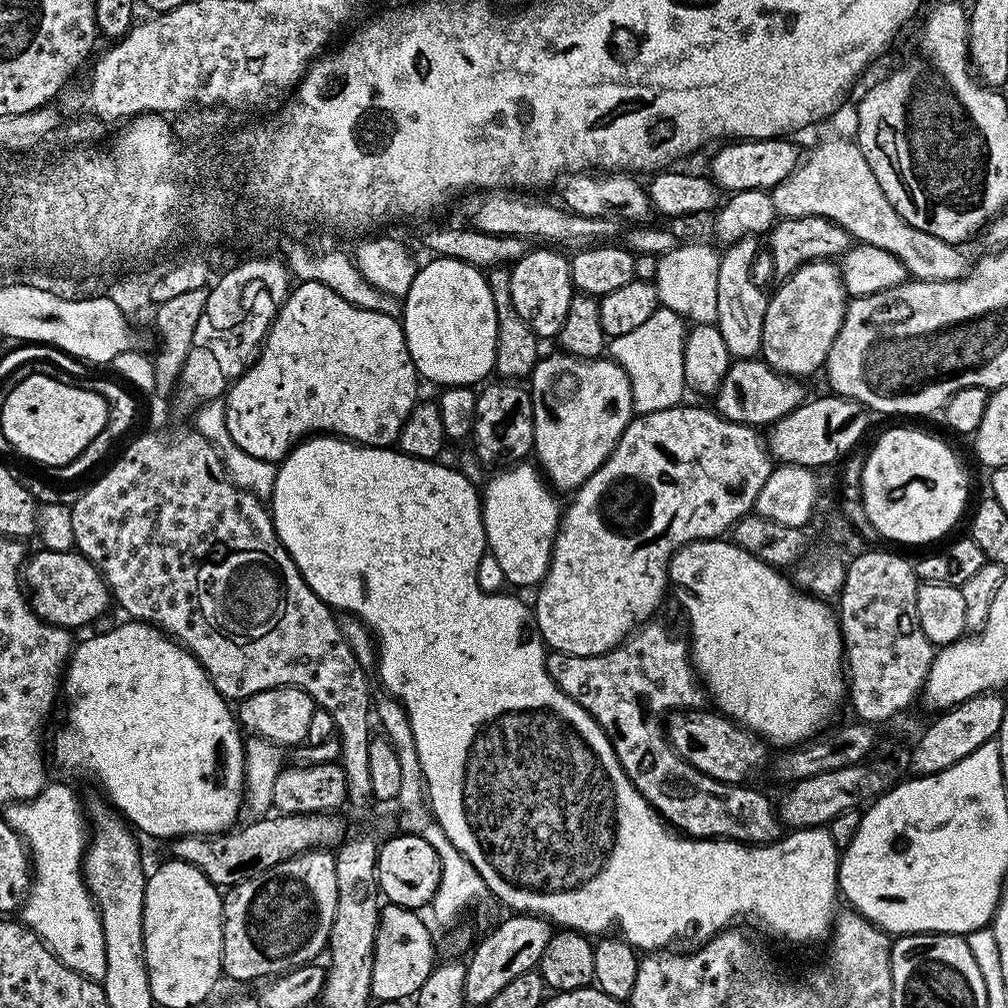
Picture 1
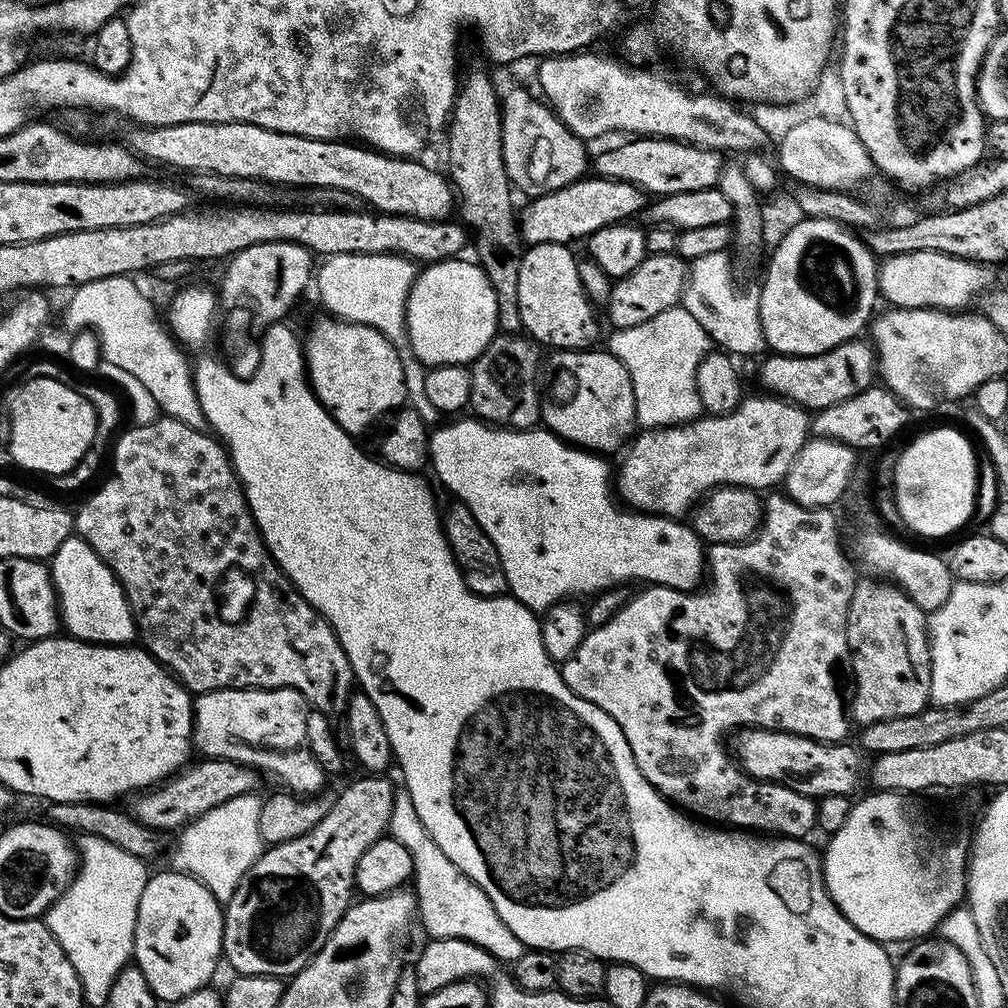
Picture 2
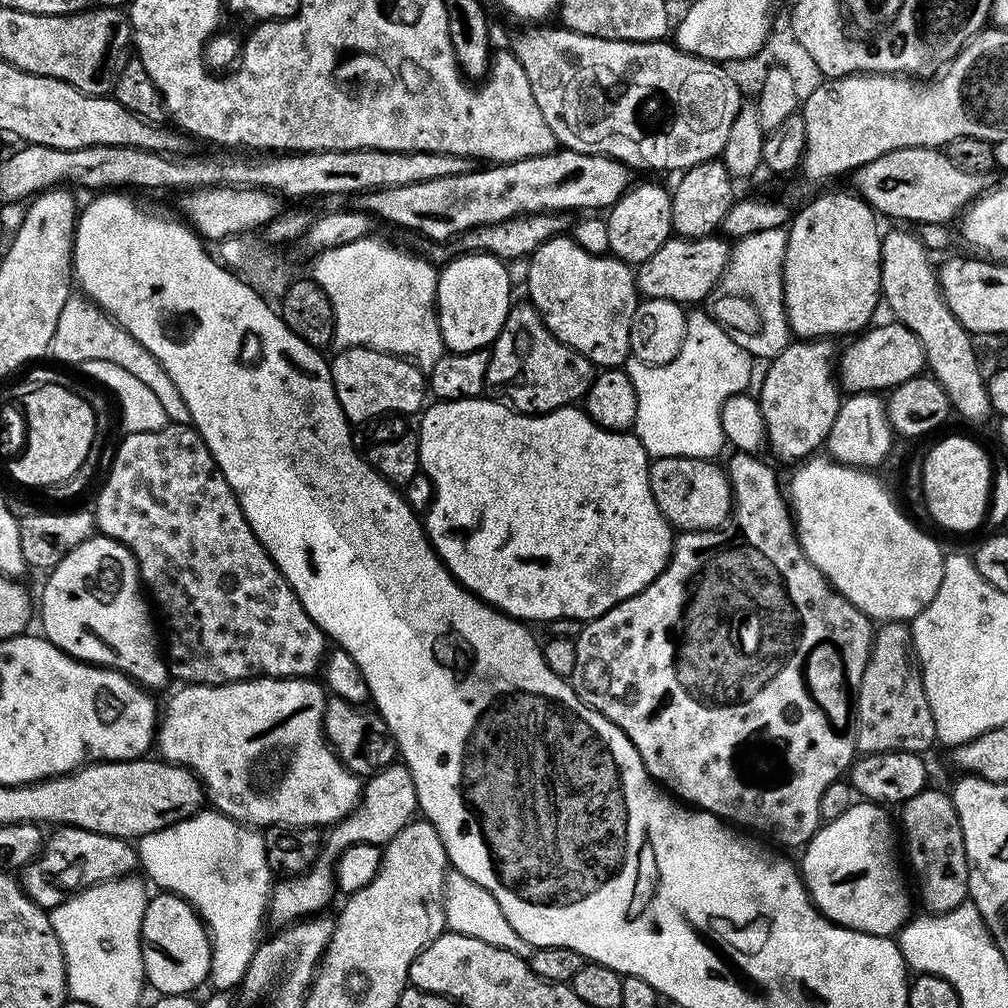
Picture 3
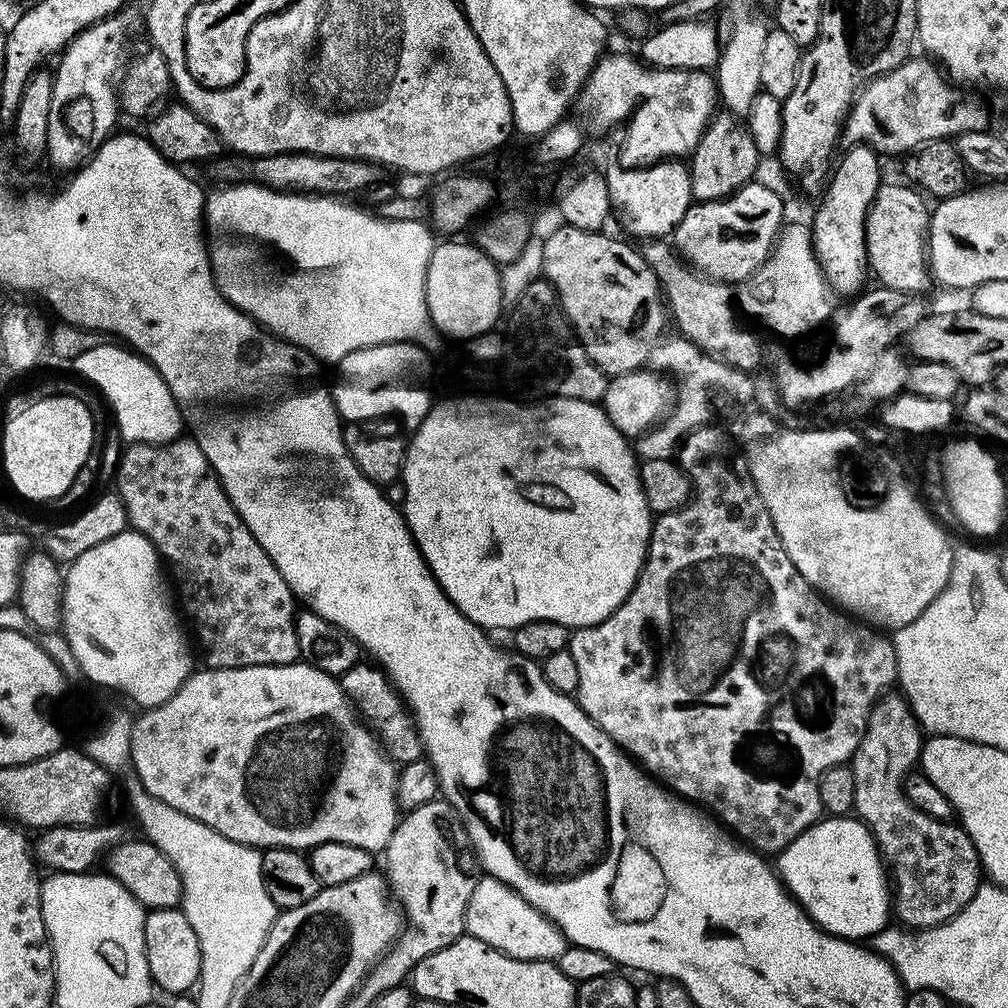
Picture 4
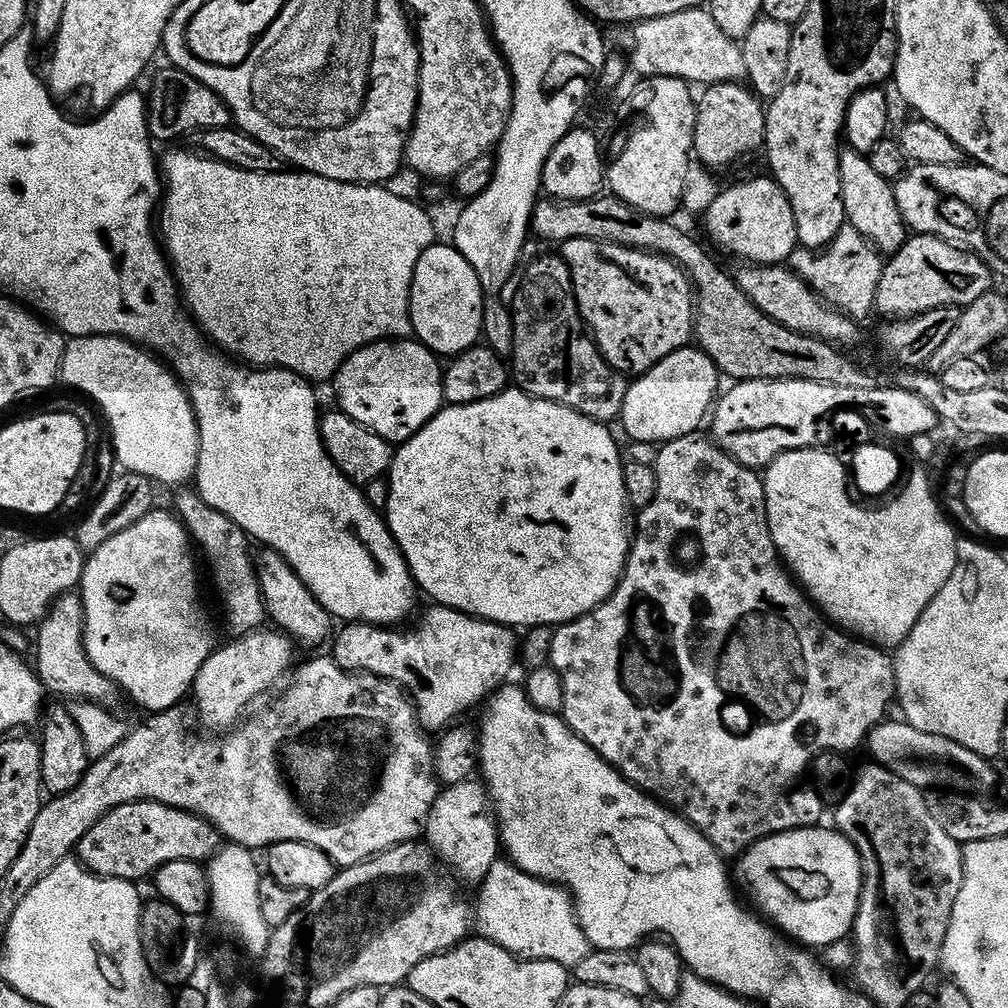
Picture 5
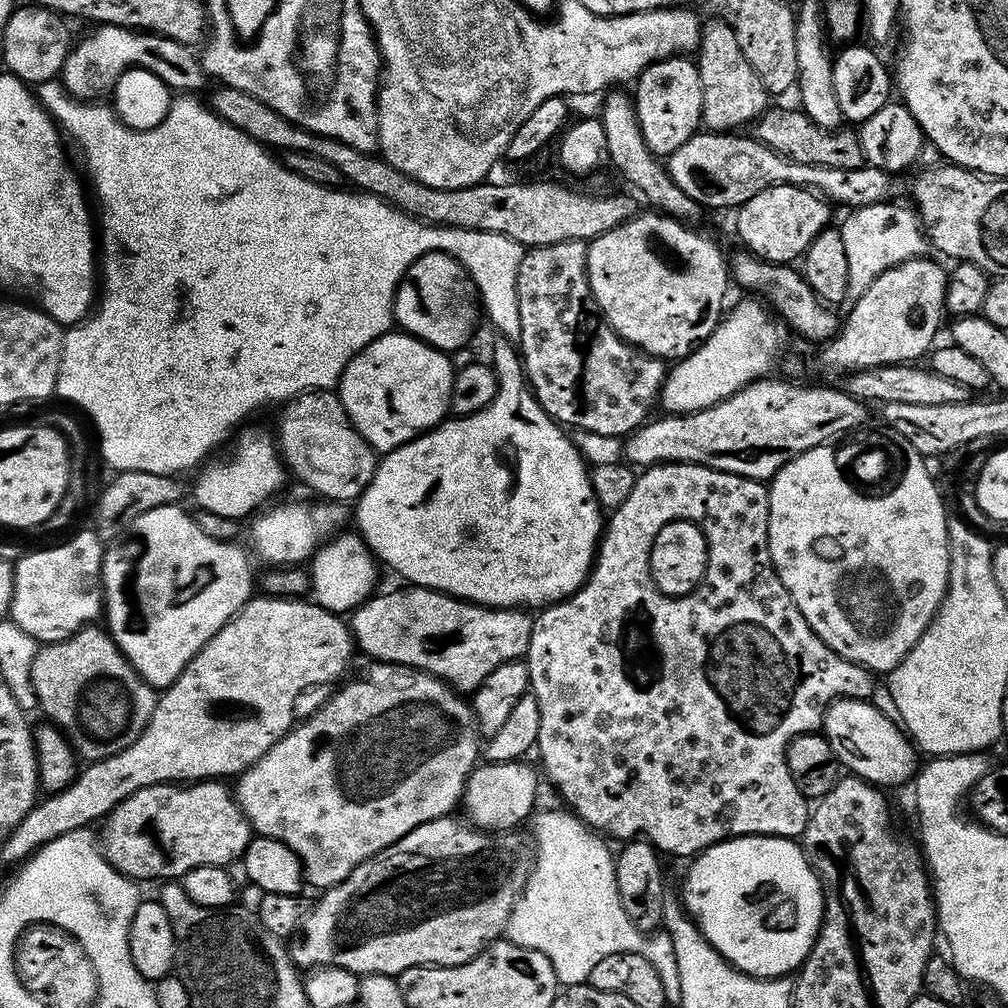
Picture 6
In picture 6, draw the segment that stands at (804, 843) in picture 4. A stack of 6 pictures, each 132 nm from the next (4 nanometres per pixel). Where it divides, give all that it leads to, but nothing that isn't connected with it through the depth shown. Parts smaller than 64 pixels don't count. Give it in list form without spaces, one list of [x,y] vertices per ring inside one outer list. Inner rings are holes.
[[[734,836],[710,846],[689,864],[692,865],[688,868],[688,877],[685,878],[684,890],[682,889],[683,906],[718,955],[724,957],[733,968],[750,976],[787,977],[799,969],[808,957],[808,951],[814,946],[816,936],[820,933],[820,924],[824,921],[824,888],[820,885],[820,877],[804,857],[803,847],[795,839],[786,836]]]

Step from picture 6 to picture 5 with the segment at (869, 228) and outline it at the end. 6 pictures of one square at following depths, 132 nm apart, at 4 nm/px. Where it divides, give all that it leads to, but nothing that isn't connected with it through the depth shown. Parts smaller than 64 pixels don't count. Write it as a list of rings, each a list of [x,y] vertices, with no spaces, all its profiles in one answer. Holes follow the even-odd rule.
[[[847,222],[826,248],[814,254],[813,249],[797,246],[788,255],[786,264],[815,290],[825,304],[831,304],[836,311],[853,318],[861,318],[868,311],[873,311],[882,256]]]

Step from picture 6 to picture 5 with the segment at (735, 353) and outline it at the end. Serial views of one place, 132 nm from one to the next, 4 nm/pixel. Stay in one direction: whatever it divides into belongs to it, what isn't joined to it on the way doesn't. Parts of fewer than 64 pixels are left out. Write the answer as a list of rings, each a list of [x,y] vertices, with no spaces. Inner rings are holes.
[[[699,347],[674,350],[629,383],[622,398],[618,424],[624,427],[629,441],[653,446],[679,436],[691,436],[703,420],[705,423],[713,407],[718,392],[716,379],[716,363]]]

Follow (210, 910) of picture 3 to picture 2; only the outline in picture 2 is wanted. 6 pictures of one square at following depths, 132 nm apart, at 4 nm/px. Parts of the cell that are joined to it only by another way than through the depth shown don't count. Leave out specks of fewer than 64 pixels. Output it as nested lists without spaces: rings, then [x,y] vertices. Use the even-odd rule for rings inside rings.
[[[256,794],[230,798],[230,802],[222,802],[222,806],[214,806],[214,810],[193,820],[179,833],[178,844],[175,843],[171,853],[171,865],[203,882],[217,900],[231,901],[244,873],[255,866],[266,848],[258,834],[261,803],[261,797]]]

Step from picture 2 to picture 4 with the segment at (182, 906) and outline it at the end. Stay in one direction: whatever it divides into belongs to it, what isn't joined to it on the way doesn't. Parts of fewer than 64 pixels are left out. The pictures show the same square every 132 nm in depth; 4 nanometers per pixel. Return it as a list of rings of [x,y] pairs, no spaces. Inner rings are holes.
[[[153,908],[144,917],[144,957],[150,966],[152,983],[169,994],[188,994],[200,978],[198,937],[180,908]]]

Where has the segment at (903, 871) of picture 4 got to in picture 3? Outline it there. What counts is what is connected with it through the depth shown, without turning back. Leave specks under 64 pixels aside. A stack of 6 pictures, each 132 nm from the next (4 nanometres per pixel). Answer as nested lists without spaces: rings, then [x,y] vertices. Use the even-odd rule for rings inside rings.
[[[884,622],[875,629],[872,637],[872,653],[868,659],[866,666],[866,674],[862,676],[862,686],[858,694],[858,702],[856,703],[856,747],[861,753],[871,754],[874,752],[919,752],[927,753],[927,748],[931,744],[935,745],[936,727],[934,726],[934,714],[930,714],[930,702],[926,698],[926,690],[924,689],[924,674],[920,671],[920,662],[916,658],[916,648],[912,645],[912,629],[904,622]],[[925,790],[919,792],[914,798],[904,801],[904,840],[908,843],[908,860],[916,871],[916,880],[920,883],[920,896],[929,913],[939,914],[949,912],[965,903],[968,895],[968,859],[966,858],[966,846],[962,826],[958,818],[958,810],[954,810],[954,802],[947,791],[932,792]]]

